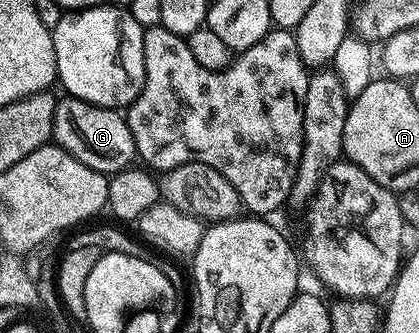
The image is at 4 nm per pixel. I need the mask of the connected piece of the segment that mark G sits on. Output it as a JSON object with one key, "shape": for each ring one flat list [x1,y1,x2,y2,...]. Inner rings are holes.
{"shape":[[62,97,55,102,52,139,57,146,72,153,72,157,107,177,127,170,136,159,134,138,126,124,125,114,112,107,97,107,88,101]]}

